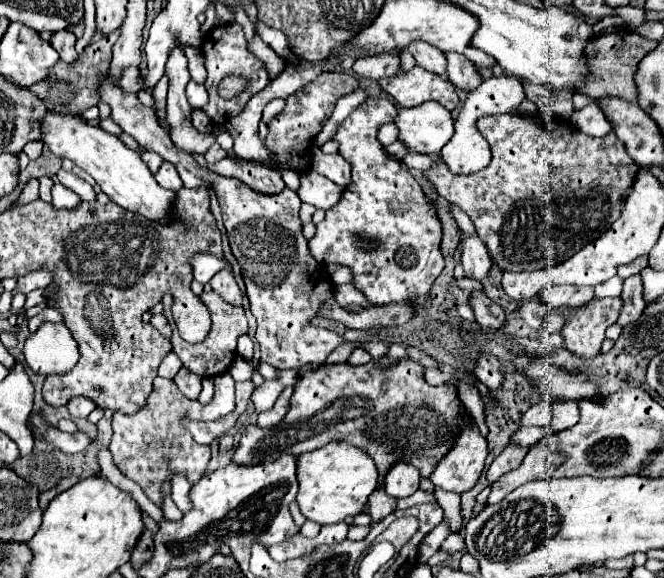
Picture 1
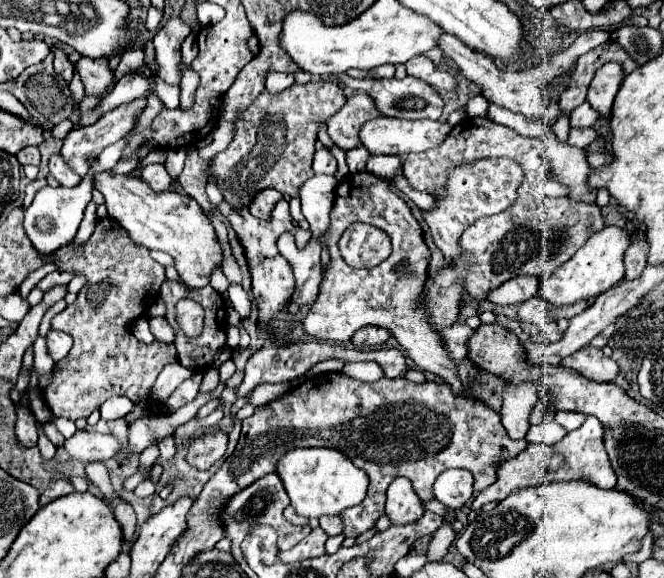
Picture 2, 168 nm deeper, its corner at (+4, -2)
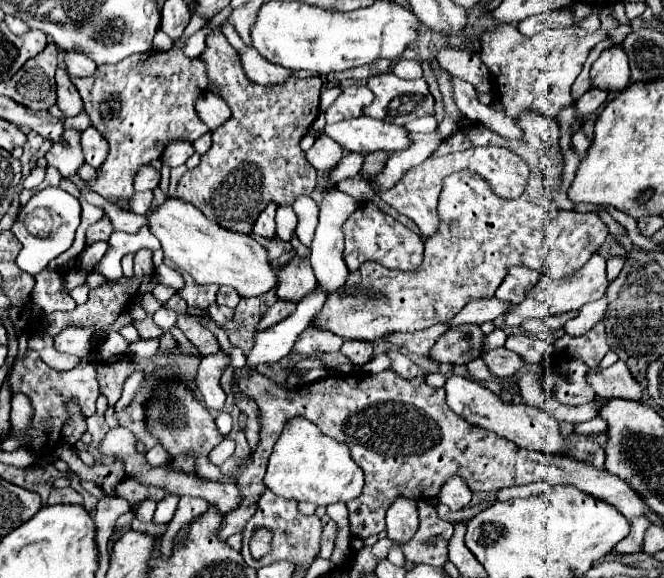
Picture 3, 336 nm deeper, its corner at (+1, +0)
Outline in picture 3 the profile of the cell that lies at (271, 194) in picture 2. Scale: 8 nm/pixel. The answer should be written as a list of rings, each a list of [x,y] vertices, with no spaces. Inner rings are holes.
[[[269,205],[257,219],[255,227],[253,227],[253,233],[259,235],[259,237],[265,237],[265,239],[275,239],[277,233],[275,233],[275,211],[277,207]]]

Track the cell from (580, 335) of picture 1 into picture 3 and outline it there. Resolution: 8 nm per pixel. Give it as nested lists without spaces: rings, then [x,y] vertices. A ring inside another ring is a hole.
[[[617,361],[615,365],[607,369],[591,369],[589,383],[593,383],[593,389],[603,399],[631,399],[641,401],[643,391],[641,385],[633,379],[627,365],[623,361]]]

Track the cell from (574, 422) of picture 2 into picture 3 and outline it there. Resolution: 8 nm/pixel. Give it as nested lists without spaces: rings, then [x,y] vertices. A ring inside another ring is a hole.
[[[595,417],[591,421],[585,421],[581,425],[575,425],[575,431],[581,433],[581,435],[587,435],[587,433],[601,433],[607,429],[607,421],[601,419],[601,417]]]

